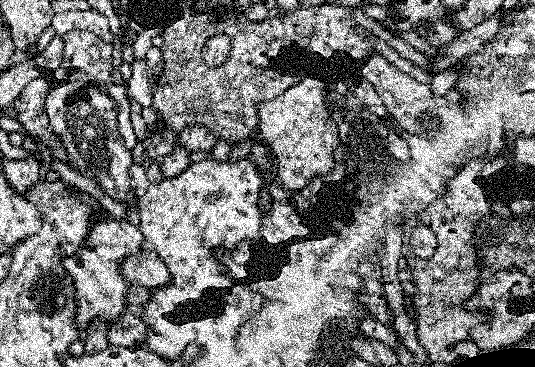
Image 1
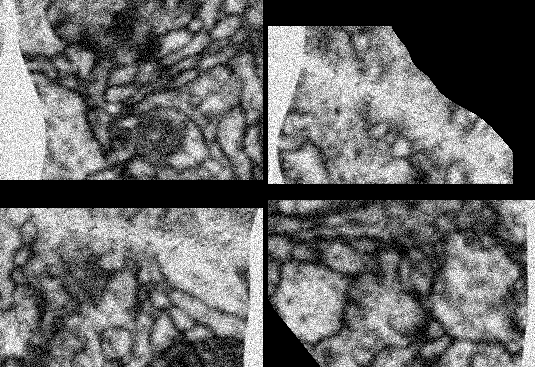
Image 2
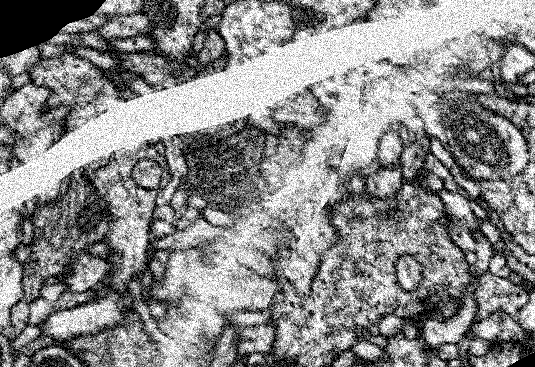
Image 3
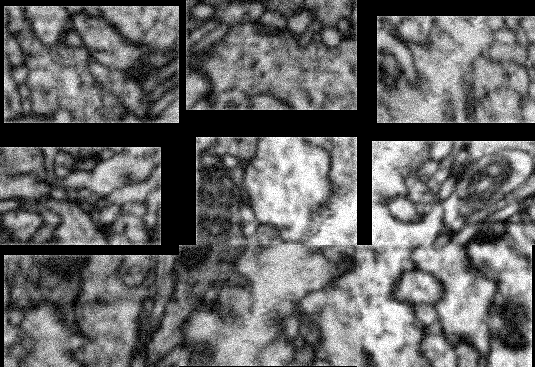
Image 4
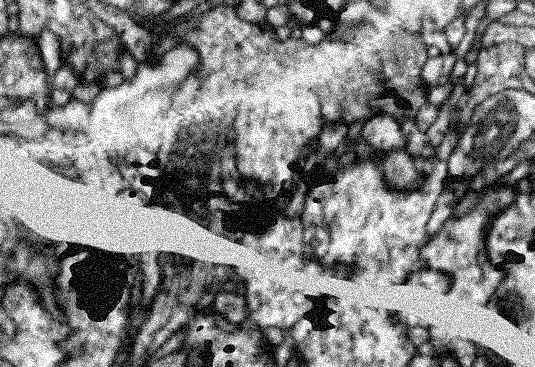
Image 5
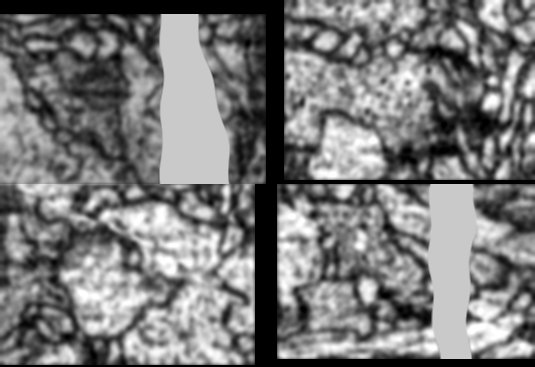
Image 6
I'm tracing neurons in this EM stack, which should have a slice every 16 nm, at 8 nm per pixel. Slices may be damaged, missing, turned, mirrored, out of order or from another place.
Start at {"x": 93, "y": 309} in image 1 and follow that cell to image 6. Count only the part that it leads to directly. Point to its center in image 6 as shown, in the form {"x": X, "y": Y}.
{"x": 249, "y": 270}

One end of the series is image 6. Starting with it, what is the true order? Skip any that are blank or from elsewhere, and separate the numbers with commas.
6, 2, 5, 4, 3, 1

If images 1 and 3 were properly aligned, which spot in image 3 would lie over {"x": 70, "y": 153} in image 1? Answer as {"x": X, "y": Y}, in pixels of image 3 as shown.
{"x": 478, "y": 105}

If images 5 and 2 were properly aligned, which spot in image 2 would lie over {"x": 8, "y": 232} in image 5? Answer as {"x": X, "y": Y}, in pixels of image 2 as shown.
{"x": 60, "y": 265}

